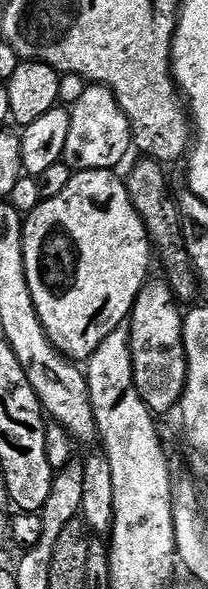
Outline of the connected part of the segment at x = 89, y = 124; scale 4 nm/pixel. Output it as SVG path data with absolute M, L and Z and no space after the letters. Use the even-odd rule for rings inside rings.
M87 85L79 95L75 107L70 108L69 141L65 143L63 159L81 171L110 171L133 151L133 128L111 88Z

